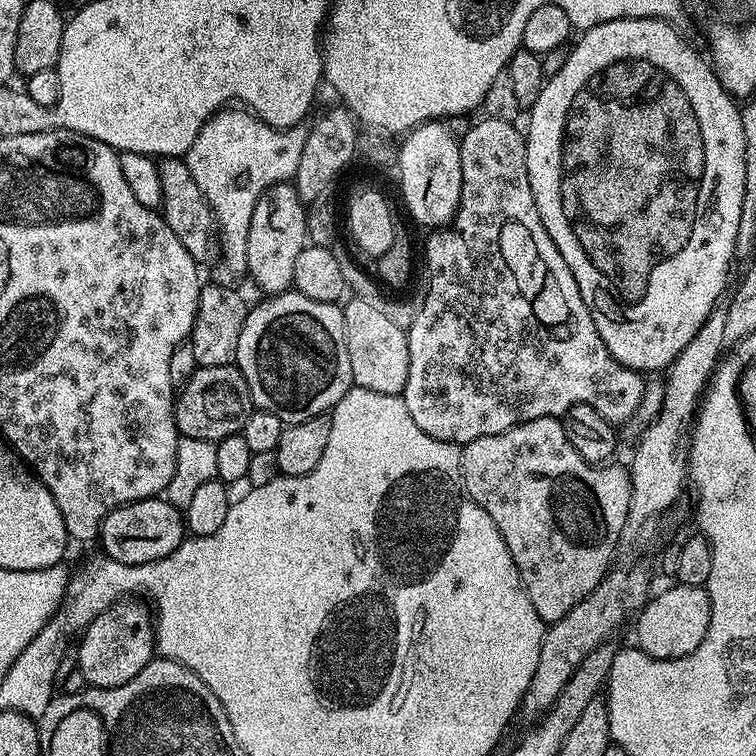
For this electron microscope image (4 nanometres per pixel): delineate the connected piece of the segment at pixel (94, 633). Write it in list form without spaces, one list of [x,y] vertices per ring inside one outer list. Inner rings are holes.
[[[124,598],[111,604],[79,637],[79,667],[85,681],[93,688],[122,686],[138,674],[154,658],[154,616],[136,598]]]

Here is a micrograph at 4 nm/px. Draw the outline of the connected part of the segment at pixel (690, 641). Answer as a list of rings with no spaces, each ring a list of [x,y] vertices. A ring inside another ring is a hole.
[[[673,583],[673,588],[651,597],[635,617],[635,643],[654,660],[677,660],[688,656],[706,638],[706,630],[710,626],[710,598],[707,587],[695,588],[685,584]]]

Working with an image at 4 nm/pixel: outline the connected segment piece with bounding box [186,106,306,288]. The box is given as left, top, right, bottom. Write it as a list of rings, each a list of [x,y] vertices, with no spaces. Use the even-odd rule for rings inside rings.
[[[228,106],[216,112],[198,130],[198,138],[194,138],[186,159],[194,182],[198,182],[198,190],[202,190],[216,215],[220,257],[214,264],[215,283],[236,288],[239,280],[248,276],[244,255],[254,206],[271,184],[282,184],[295,177],[305,135],[305,129],[300,126],[271,128],[265,120],[259,120],[240,106]]]

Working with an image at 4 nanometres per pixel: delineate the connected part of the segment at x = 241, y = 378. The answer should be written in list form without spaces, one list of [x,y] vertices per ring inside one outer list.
[[[228,364],[198,366],[187,382],[181,385],[173,401],[173,408],[176,429],[180,436],[215,442],[241,433],[254,405],[245,376],[237,366]]]

